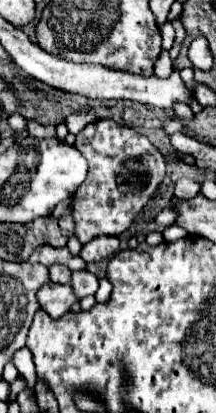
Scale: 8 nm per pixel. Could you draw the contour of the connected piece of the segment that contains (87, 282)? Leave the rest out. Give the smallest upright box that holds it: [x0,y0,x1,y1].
[72,270,98,300]

